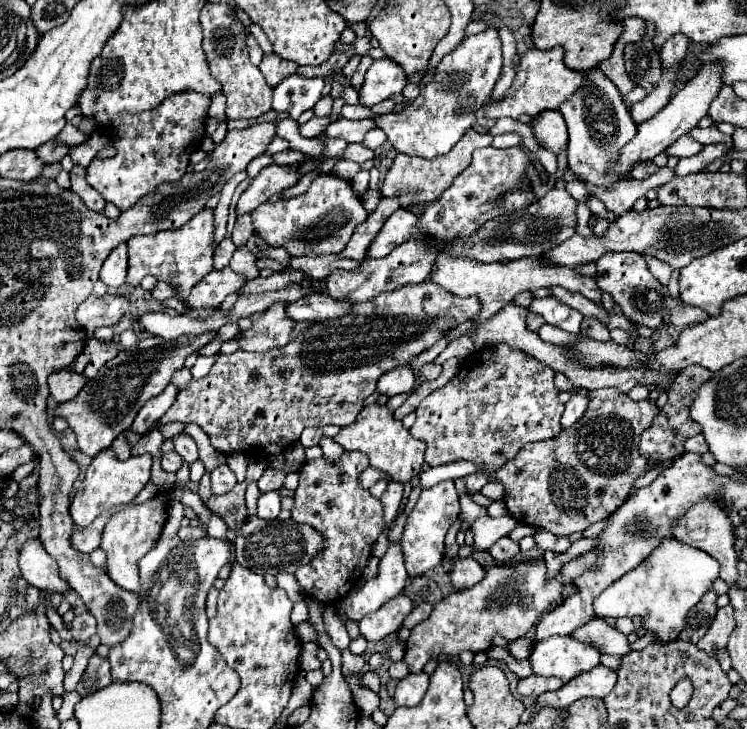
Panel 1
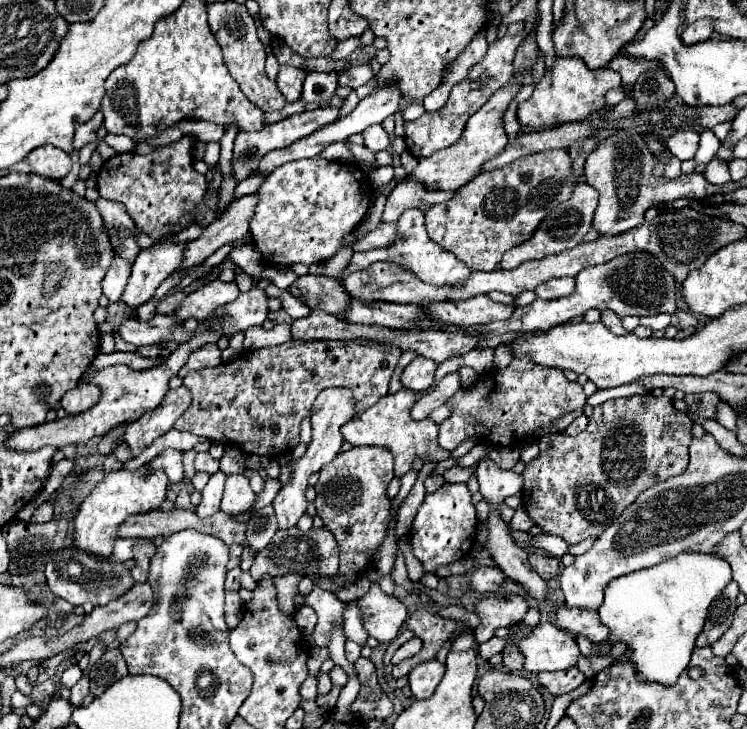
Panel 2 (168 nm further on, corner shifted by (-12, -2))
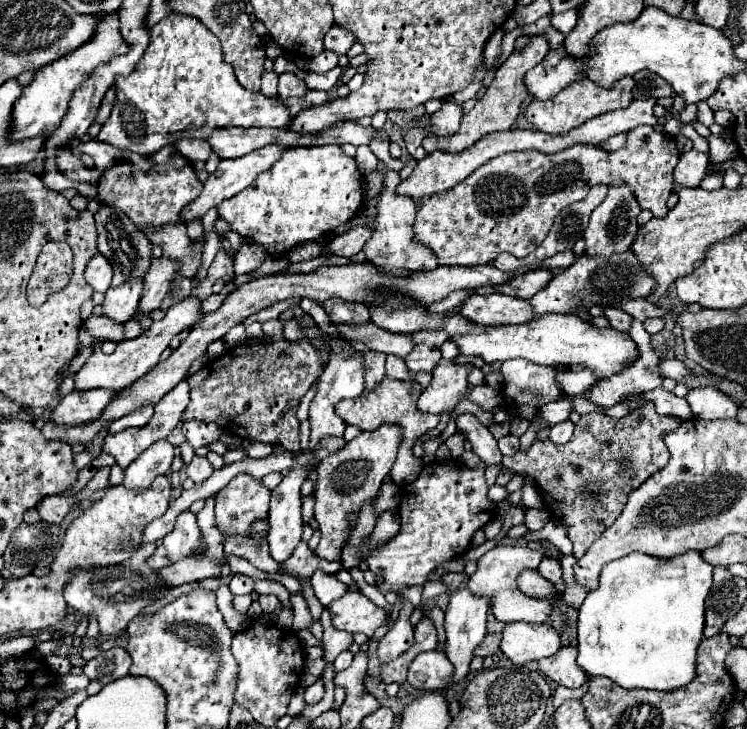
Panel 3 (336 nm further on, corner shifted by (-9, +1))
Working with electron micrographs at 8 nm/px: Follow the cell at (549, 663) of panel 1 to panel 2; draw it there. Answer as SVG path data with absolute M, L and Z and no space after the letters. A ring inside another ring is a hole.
M538 623L532 631L518 641L524 655L524 669L532 673L562 671L578 663L580 649L576 639L552 623Z

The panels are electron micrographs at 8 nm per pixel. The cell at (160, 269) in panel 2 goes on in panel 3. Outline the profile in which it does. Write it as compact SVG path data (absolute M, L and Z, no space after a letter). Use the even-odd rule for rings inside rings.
M129 278L117 288L109 288L103 300L103 316L109 316L117 322L127 322L139 306L143 294L143 278Z

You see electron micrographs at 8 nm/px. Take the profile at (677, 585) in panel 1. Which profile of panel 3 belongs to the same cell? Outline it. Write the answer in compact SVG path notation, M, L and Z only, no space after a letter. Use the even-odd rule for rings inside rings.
M633 552L609 562L601 570L599 588L589 592L579 610L579 666L589 676L605 676L621 688L675 690L683 686L683 674L695 674L695 652L705 624L705 598L711 590L713 566L699 552L673 558L655 558Z

